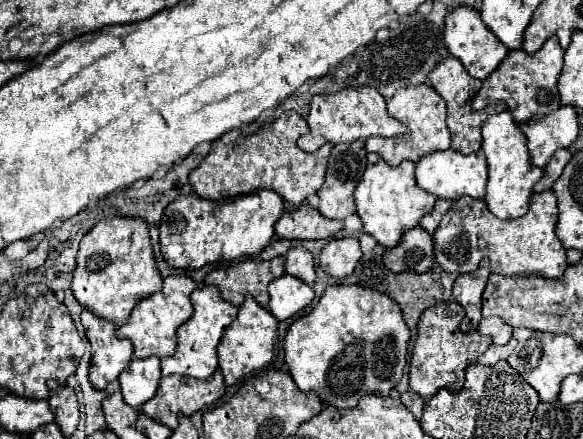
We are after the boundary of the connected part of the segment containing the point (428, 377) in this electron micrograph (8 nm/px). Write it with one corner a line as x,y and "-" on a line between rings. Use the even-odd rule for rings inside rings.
455,301
439,303
421,315
417,325
419,335
409,363
409,385
417,395
429,399
439,389
447,389
451,393
459,391
465,381
465,367
477,361
477,357
491,345
491,337
481,335
479,331
463,333
459,329
463,317
465,317
463,307

